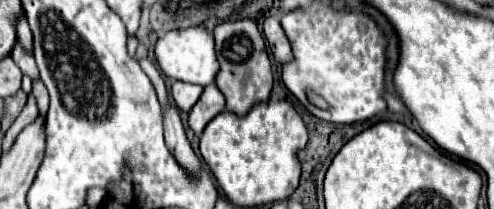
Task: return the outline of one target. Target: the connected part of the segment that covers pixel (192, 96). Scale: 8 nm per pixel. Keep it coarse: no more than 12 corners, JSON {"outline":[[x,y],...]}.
{"outline":[[173,82],[171,88],[177,108],[189,112],[203,86]]}

